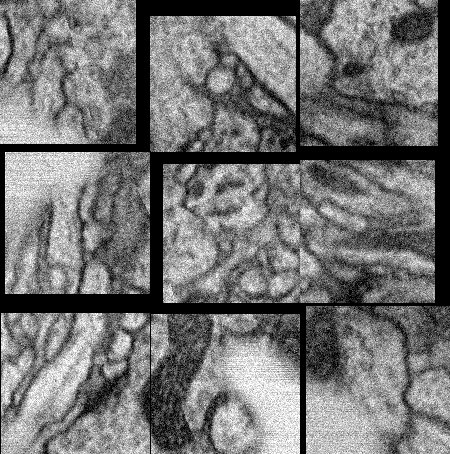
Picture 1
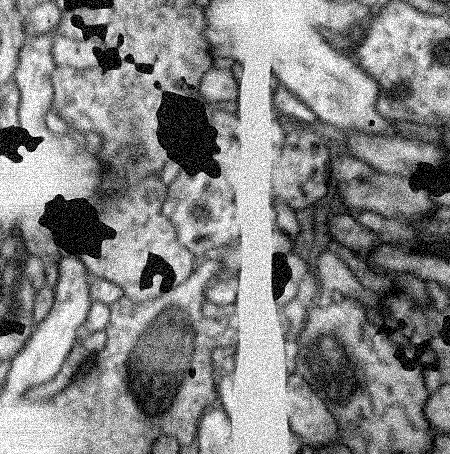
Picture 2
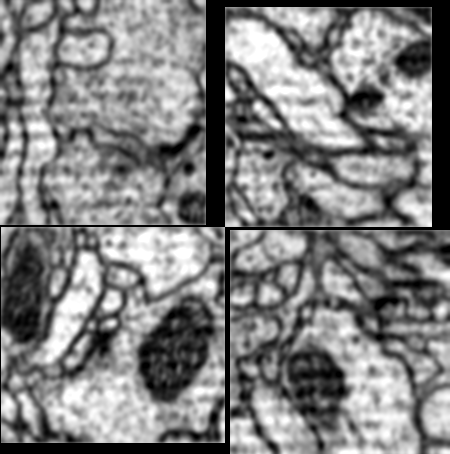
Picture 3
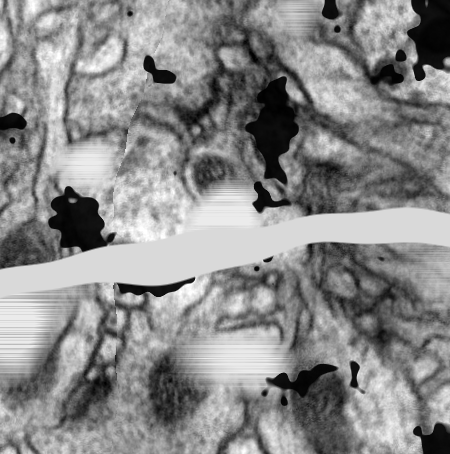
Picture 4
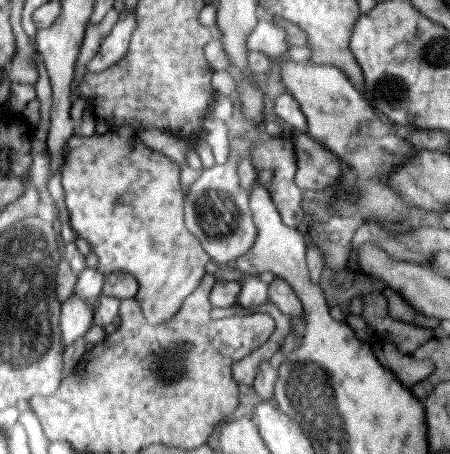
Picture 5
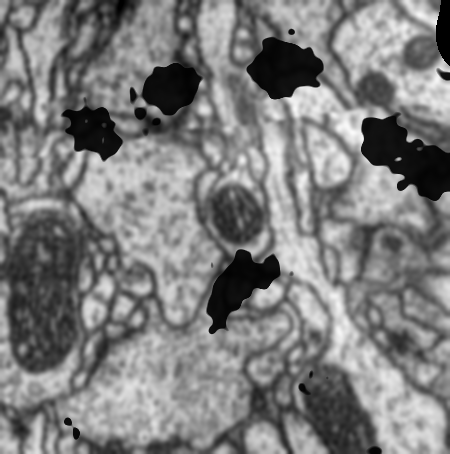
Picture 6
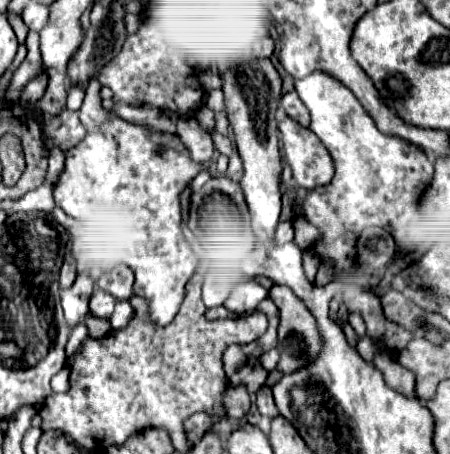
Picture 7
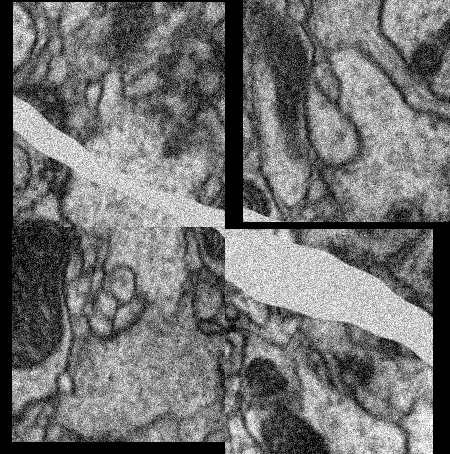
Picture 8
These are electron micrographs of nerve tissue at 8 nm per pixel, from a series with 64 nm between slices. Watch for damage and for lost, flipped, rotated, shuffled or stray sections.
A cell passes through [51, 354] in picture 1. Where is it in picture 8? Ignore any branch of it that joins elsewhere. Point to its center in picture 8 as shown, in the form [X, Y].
[75, 267]

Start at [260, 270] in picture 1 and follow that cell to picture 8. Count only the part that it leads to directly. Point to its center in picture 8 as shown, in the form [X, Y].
[207, 299]

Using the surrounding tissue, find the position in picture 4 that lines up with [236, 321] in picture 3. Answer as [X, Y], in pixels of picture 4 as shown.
[238, 331]

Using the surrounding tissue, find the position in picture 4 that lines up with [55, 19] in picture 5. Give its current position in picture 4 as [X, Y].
[51, 28]

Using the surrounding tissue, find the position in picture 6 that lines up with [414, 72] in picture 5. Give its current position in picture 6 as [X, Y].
[396, 73]

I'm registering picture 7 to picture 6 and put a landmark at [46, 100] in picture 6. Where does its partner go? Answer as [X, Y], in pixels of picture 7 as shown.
[64, 99]

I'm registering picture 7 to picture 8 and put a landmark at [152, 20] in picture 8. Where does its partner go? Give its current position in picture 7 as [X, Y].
[128, 39]

